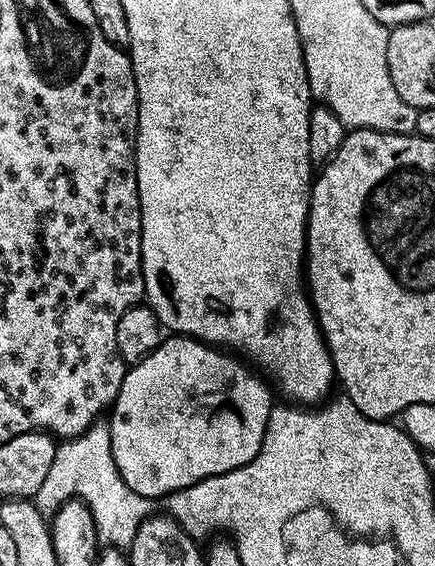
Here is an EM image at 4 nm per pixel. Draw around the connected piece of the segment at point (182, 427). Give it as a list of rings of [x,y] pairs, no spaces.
[[[169,335],[162,340],[160,347],[155,352],[142,358],[126,372],[123,383],[119,387],[119,395],[113,400],[111,412],[108,414],[110,417],[107,417],[107,424],[111,431],[111,455],[115,459],[117,474],[123,479],[123,483],[127,483],[127,487],[131,487],[134,495],[138,498],[161,497],[161,499],[165,499],[170,493],[177,493],[180,489],[191,487],[208,477],[223,475],[227,471],[235,471],[239,467],[251,463],[251,459],[255,459],[260,444],[263,443],[269,416],[275,408],[275,401],[273,401],[275,393],[270,382],[260,372],[257,372],[258,374],[252,373],[244,363],[246,364],[240,356],[234,355],[224,348],[214,347],[203,341],[196,341],[193,337]]]

